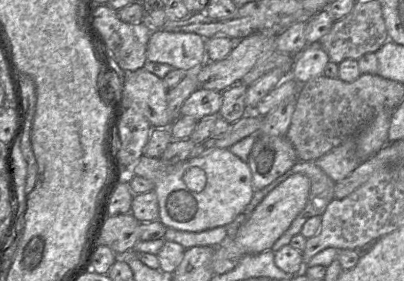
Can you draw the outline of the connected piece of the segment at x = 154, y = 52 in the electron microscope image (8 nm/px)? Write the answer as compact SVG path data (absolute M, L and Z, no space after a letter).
M153 30L146 57L151 62L193 72L206 62L206 39L192 32Z

